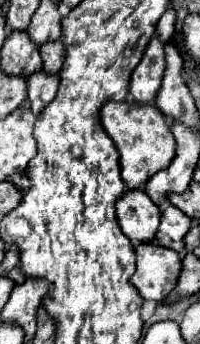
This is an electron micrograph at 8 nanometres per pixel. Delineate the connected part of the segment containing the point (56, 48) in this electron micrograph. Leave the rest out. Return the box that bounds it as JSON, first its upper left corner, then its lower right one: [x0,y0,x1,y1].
[40,41,64,73]

